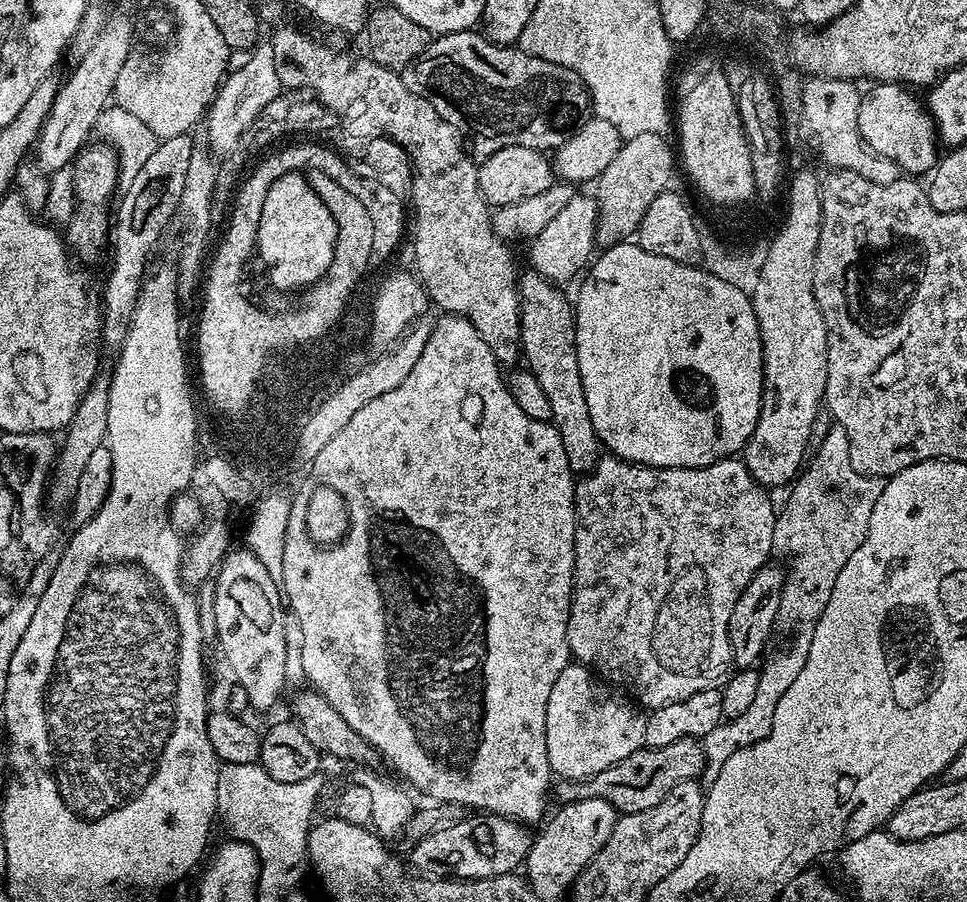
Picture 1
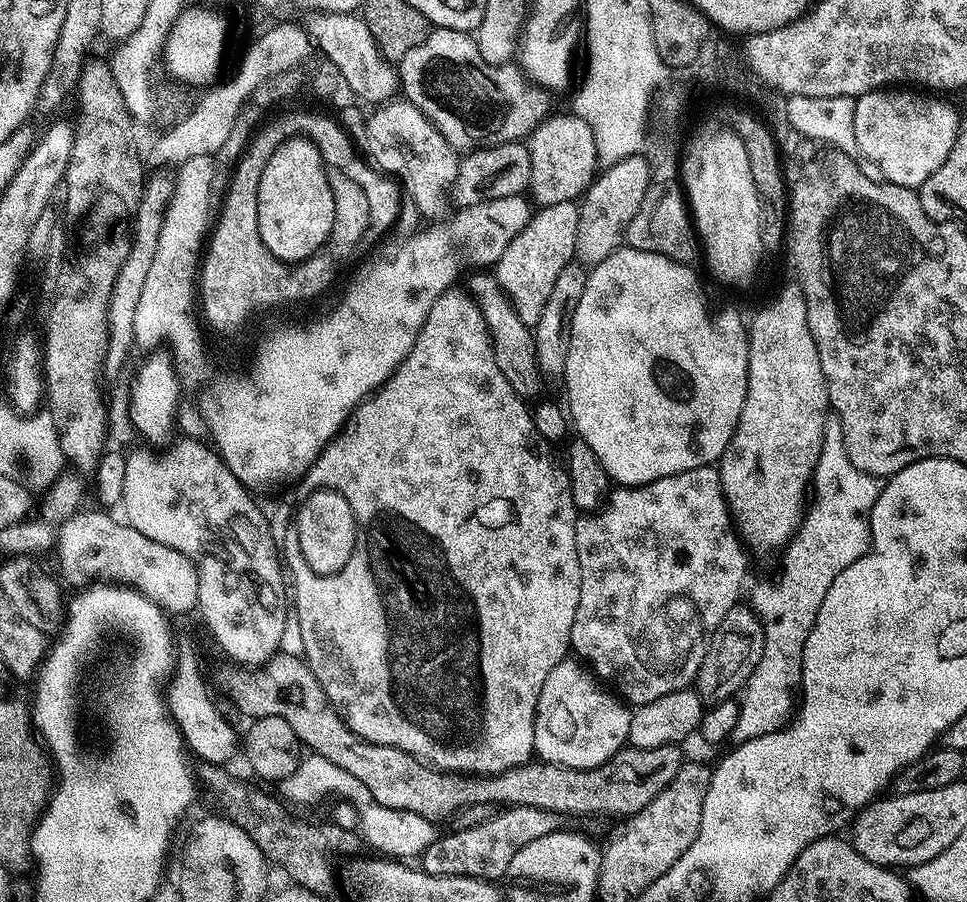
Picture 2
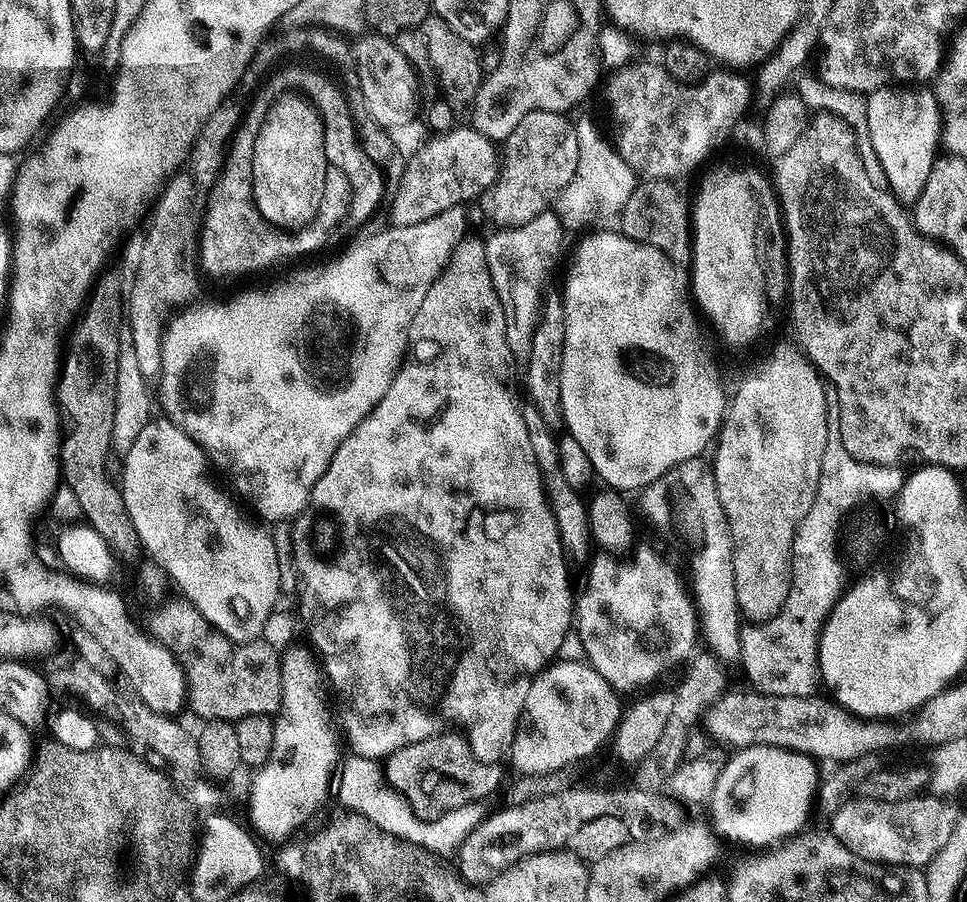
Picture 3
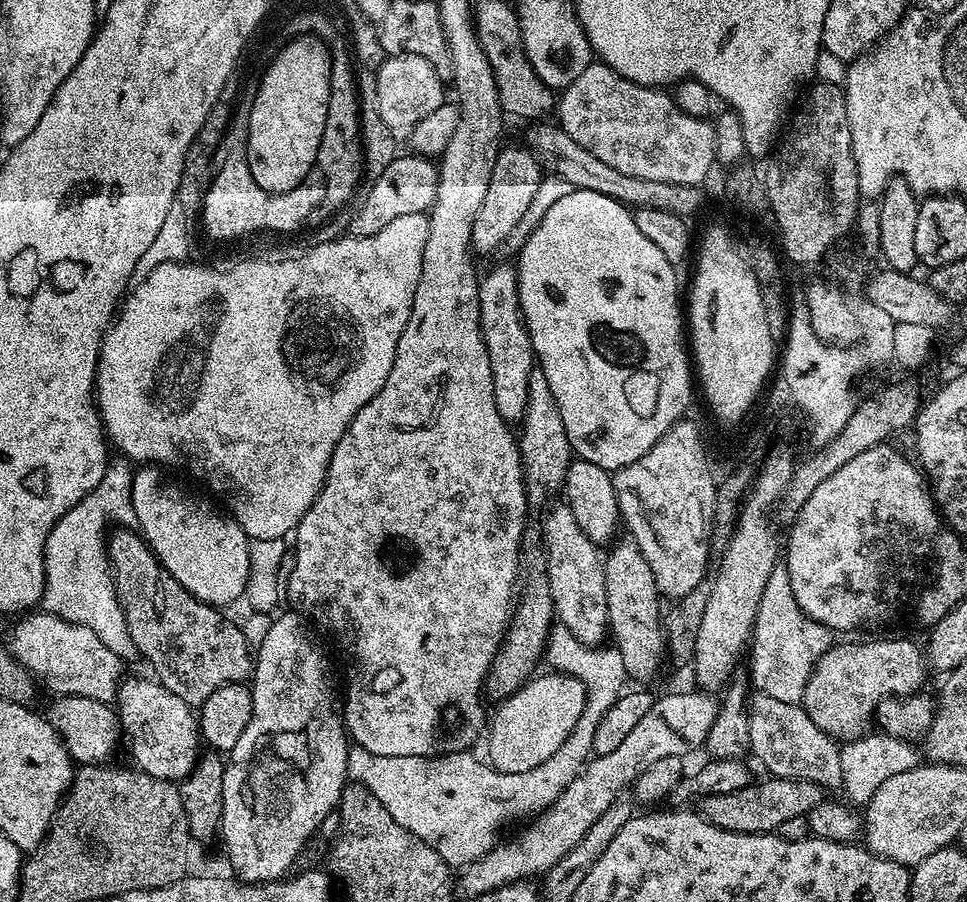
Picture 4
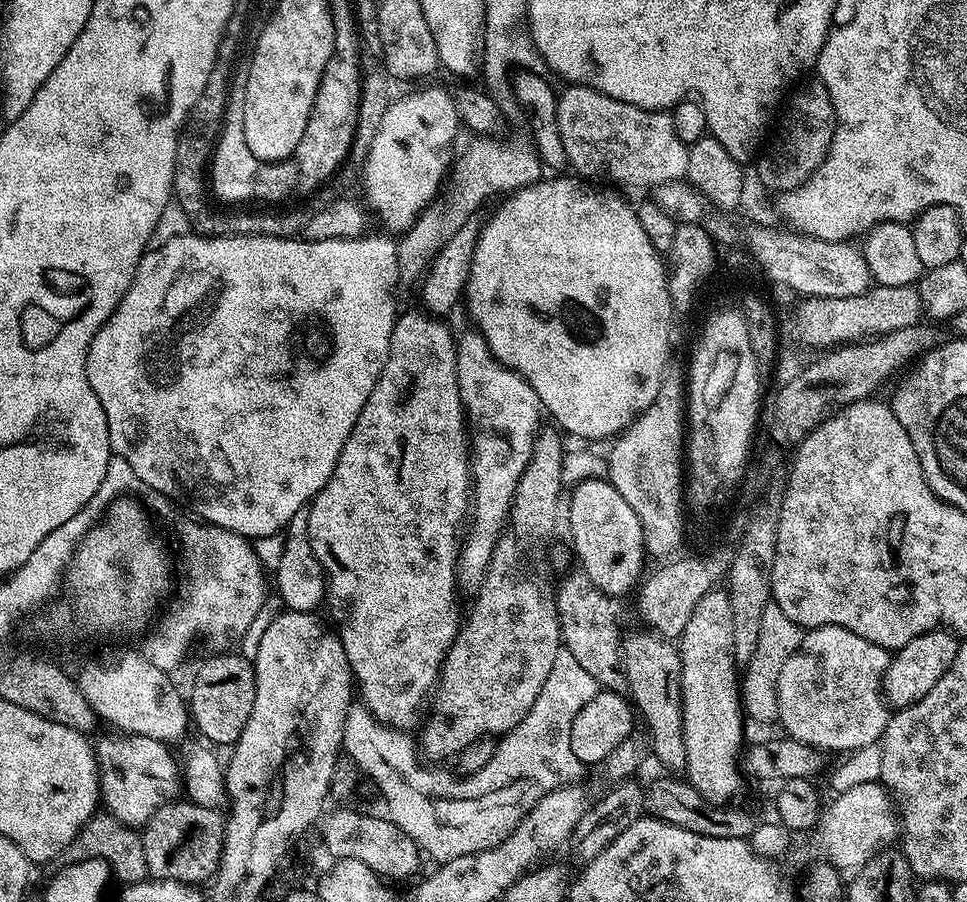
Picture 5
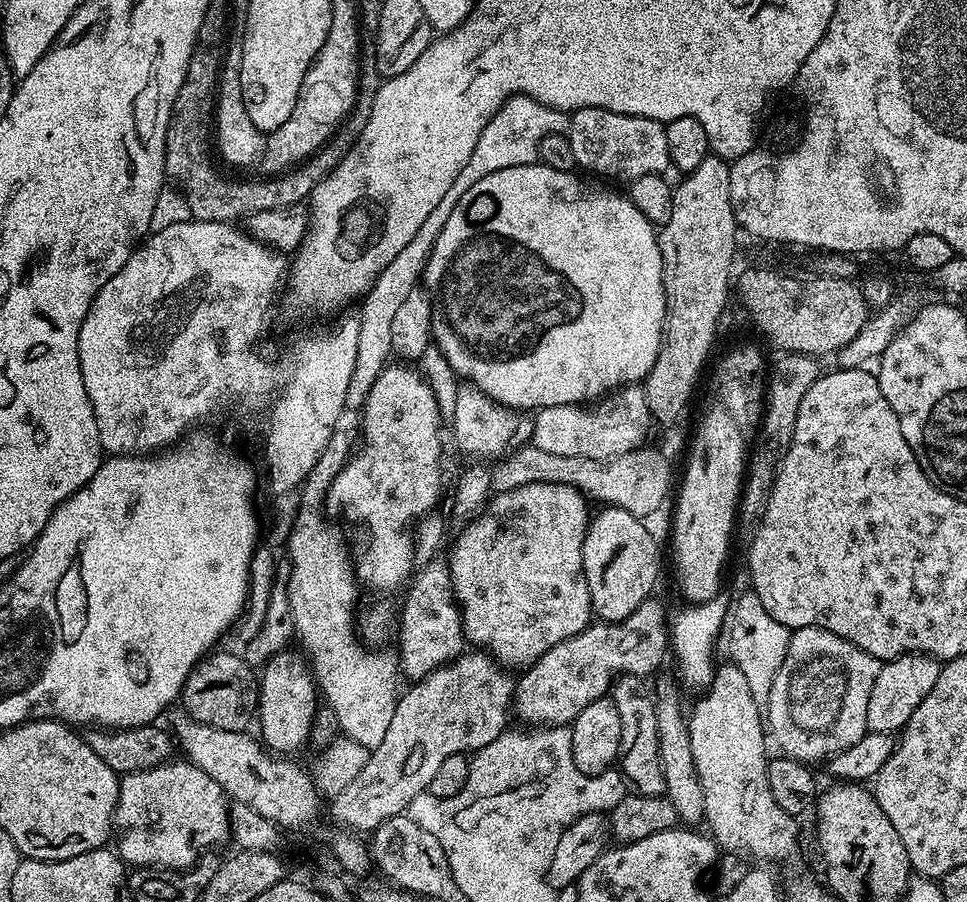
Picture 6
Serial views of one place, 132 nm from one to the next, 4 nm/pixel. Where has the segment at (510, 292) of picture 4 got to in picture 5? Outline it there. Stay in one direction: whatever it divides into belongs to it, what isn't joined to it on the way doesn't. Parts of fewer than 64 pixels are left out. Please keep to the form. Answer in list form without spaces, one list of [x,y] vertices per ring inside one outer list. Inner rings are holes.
[[[469,330],[459,333],[456,341],[456,373],[458,374],[458,390],[460,401],[464,403],[466,427],[470,433],[470,463],[472,466],[472,498],[470,501],[470,524],[472,533],[463,537],[458,557],[458,580],[461,585],[472,584],[484,579],[488,564],[492,561],[494,546],[505,535],[508,513],[512,511],[512,499],[516,493],[518,482],[530,462],[530,454],[534,450],[536,435],[542,427],[542,409],[538,394],[534,394],[534,386],[525,376],[520,376],[513,368],[506,367],[490,350],[482,333]]]

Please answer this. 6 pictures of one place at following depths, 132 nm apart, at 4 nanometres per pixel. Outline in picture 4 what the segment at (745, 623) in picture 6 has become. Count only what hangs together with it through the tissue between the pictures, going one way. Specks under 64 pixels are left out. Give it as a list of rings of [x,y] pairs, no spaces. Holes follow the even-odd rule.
[[[778,562],[766,582],[766,590],[762,590],[762,602],[758,606],[756,621],[752,627],[750,637],[750,652],[752,648],[752,657],[746,663],[747,671],[750,673],[750,684],[757,693],[770,695],[772,698],[778,698],[781,702],[800,704],[804,698],[806,682],[814,670],[814,666],[822,658],[822,654],[827,648],[831,648],[834,643],[833,633],[826,626],[814,622],[794,602],[794,590],[790,590],[790,574],[785,570],[783,563]]]

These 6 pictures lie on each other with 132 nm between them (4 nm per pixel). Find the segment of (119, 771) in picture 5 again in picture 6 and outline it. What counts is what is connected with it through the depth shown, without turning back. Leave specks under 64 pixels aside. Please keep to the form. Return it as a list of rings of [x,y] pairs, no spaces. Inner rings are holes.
[[[180,758],[120,776],[114,828],[120,836],[118,855],[136,868],[191,868],[215,844],[229,839],[229,797],[197,764]]]

